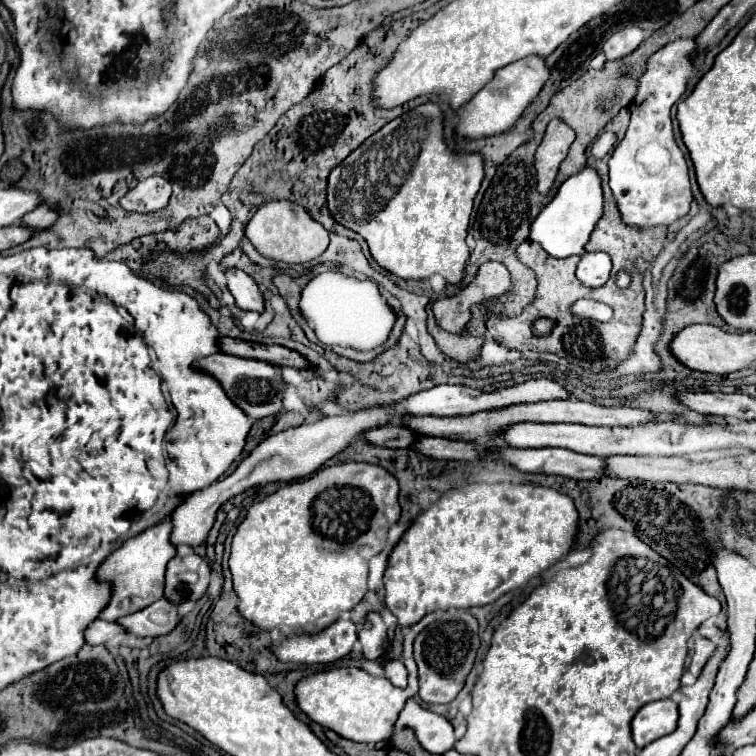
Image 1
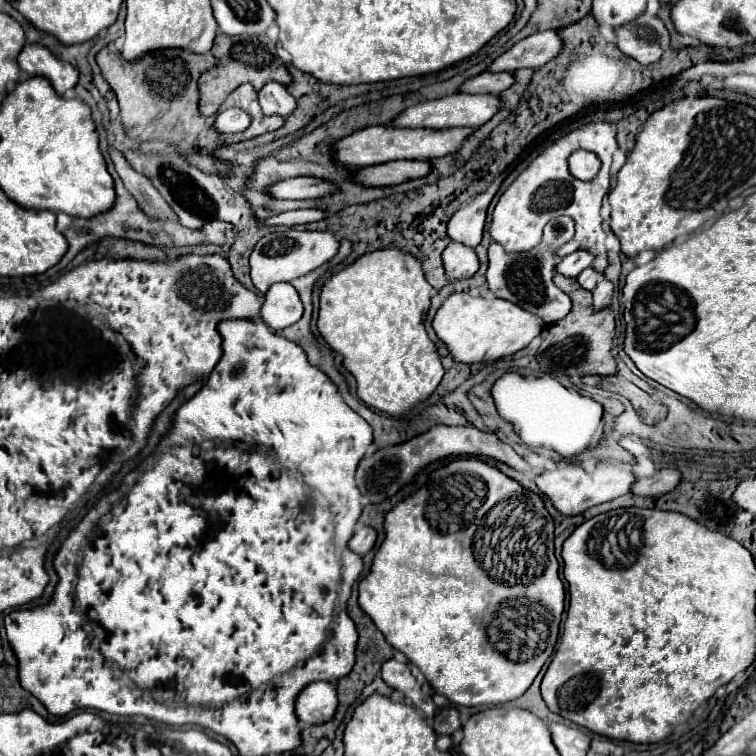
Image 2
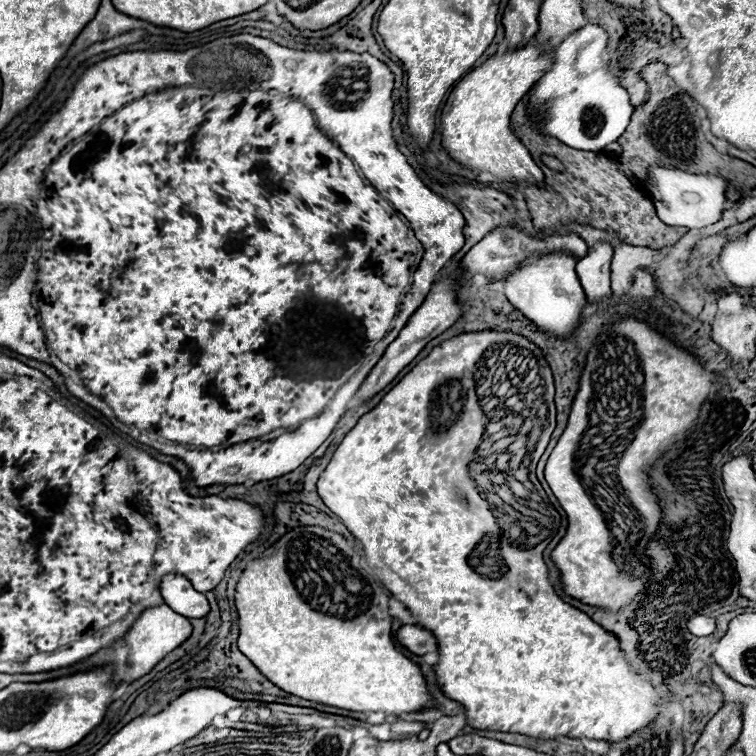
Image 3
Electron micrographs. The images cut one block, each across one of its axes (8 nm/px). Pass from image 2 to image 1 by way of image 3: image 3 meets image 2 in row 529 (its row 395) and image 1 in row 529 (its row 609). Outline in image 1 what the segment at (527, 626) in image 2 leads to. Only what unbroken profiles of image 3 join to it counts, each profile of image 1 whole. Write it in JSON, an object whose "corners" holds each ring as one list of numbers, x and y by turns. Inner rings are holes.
{"corners":[[468,482,450,488,442,492,434,504,420,512,416,522,394,546,384,572,384,602,388,610,398,616,402,626,422,620,428,612,490,604,560,560,570,550,578,532,576,522,578,514,572,498,554,488,514,482]]}

